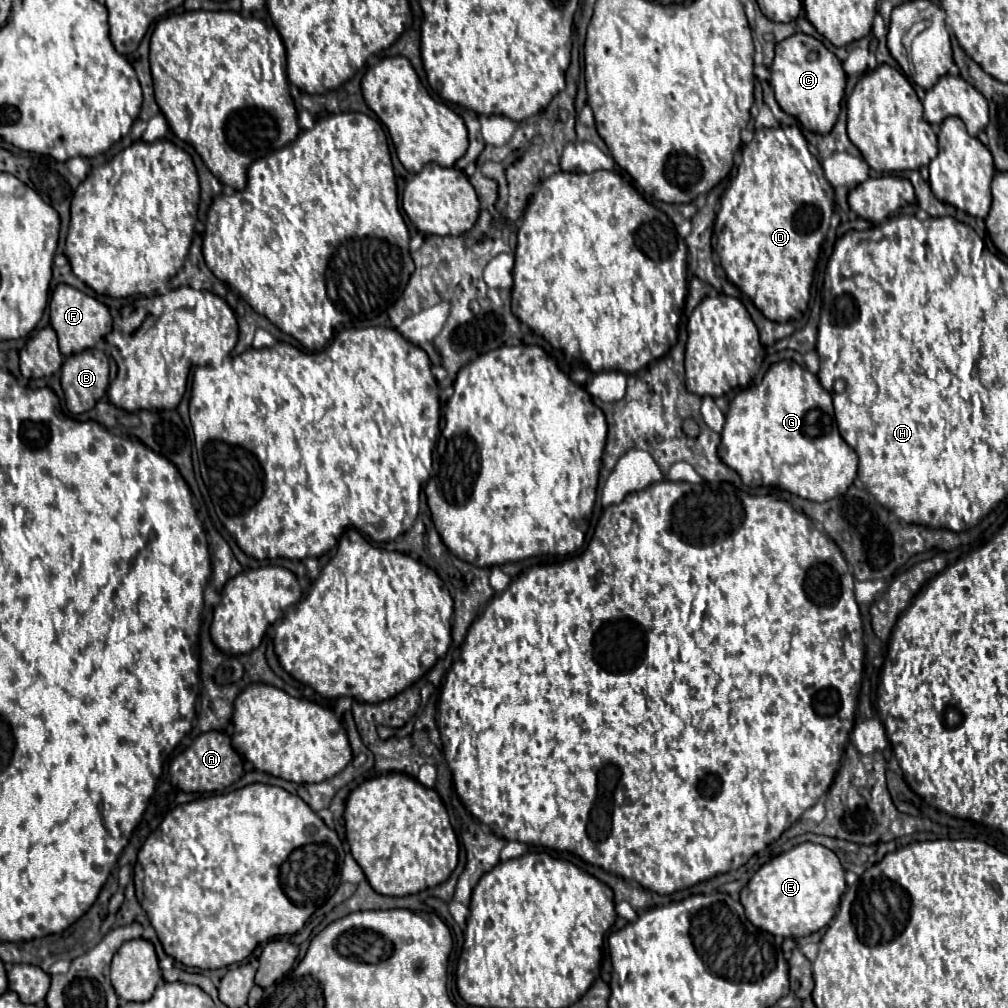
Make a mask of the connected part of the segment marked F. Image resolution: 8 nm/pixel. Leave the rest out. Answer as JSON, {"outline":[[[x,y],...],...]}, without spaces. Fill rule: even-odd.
{"outline":[[[59,283],[55,287],[51,303],[49,303],[49,313],[51,313],[51,327],[57,331],[59,349],[65,357],[95,347],[95,343],[111,331],[109,309],[103,303],[99,303],[97,299],[89,297],[87,293],[75,289],[71,285],[65,285],[65,283]]]}

